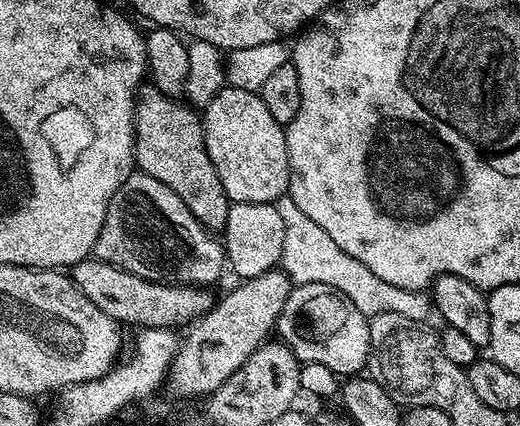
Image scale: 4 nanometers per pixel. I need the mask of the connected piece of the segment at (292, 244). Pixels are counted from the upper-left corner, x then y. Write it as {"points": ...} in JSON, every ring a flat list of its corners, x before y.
{"points":[[290,197,276,199,274,203,276,210,282,216,282,224,286,228,286,236,282,236,282,256,280,266,289,280,296,286,302,284,326,284,332,290,337,290,358,312,362,312,365,318,370,319,375,314,382,312,398,312,398,316,406,316,406,320,414,320,421,324,427,323,428,306,430,310,430,298,423,290,407,290,406,288,394,288,394,284,386,284,366,264,361,264,359,260,354,260,354,256,349,256,347,252,342,252,338,244,334,244,334,239,294,200]]}

